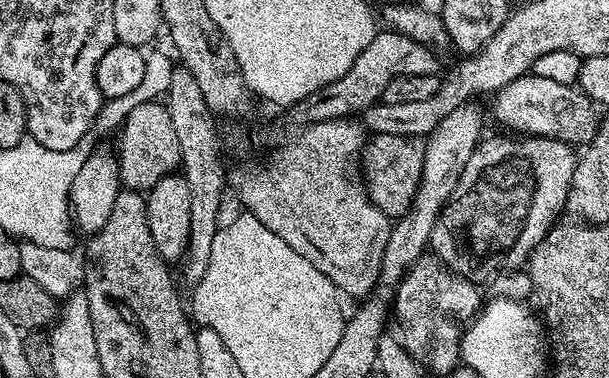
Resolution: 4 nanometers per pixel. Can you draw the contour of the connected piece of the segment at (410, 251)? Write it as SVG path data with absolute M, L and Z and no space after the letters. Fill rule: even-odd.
M467 103L456 108L428 135L420 187L409 211L393 222L388 235L388 247L384 247L382 270L376 290L376 297L382 301L389 302L394 297L403 275L427 252L436 219L442 214L442 208L454 193L472 151L482 139L482 111L474 104L476 103Z

